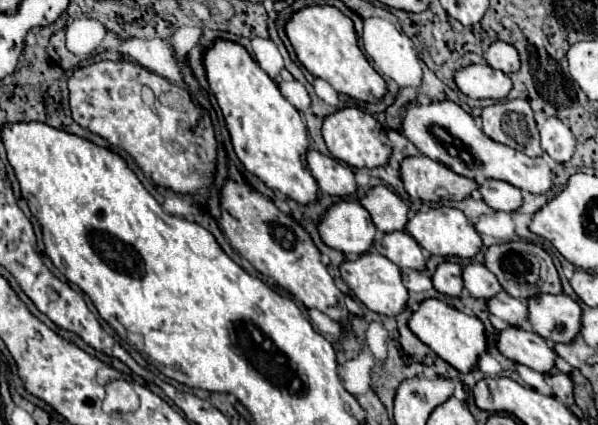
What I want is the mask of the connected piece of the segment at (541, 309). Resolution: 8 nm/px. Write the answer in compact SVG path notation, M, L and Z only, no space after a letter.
M538 294L528 300L530 324L554 342L572 342L580 334L582 308L566 294Z

